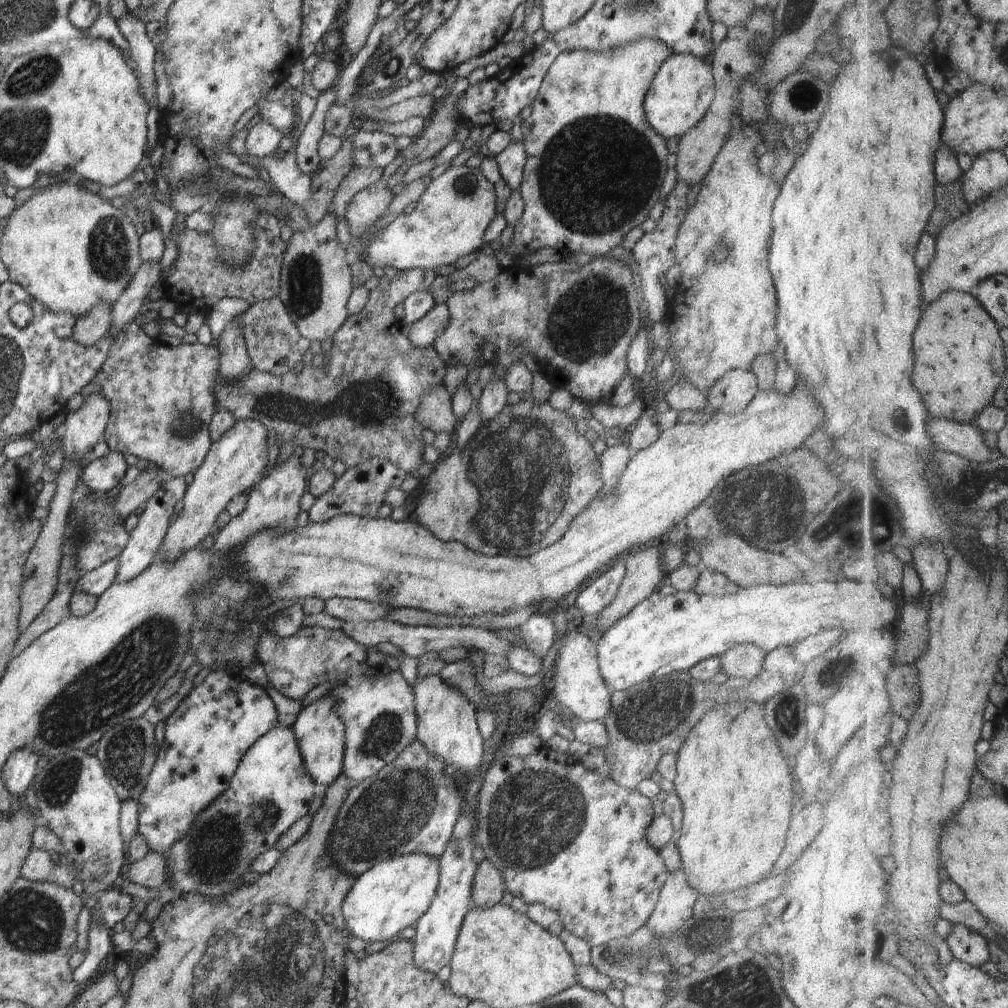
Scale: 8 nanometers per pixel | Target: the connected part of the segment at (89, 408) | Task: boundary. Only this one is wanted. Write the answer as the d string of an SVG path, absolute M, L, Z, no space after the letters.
M92 393L83 398L82 405L74 412L67 412L64 428L65 434L59 439L64 449L64 459L81 463L83 458L92 453L92 449L96 443L103 440L104 429L106 428L109 417L109 404L108 401L98 393Z

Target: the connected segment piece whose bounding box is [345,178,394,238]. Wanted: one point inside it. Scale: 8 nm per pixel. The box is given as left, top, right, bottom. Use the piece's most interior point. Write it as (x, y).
(368, 206)

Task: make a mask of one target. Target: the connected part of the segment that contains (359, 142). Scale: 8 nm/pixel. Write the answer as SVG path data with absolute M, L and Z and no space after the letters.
M358 130L352 138L353 159L356 167L382 167L388 171L396 162L398 147L388 133Z

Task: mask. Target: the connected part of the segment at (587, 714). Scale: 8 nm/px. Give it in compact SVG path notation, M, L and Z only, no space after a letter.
M571 626L564 635L558 636L554 647L550 662L556 674L553 677L554 687L549 695L556 698L560 706L566 707L580 720L602 723L608 714L613 690L601 675L597 659L597 643Z

